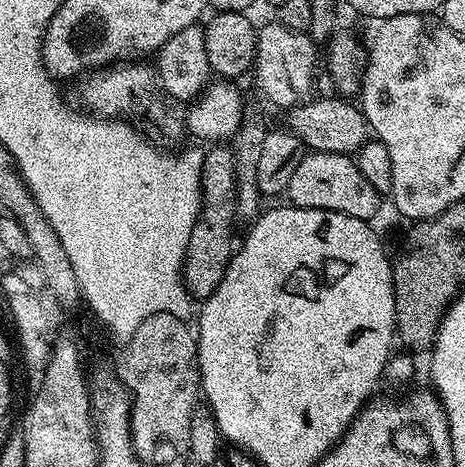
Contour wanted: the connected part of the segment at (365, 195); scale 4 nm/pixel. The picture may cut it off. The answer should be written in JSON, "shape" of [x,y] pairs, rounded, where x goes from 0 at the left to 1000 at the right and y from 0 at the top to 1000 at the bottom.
{"shape":[[[654,325],[647,349],[639,349],[639,366],[630,366],[630,383],[617,394],[615,428],[641,448],[697,448],[725,452],[742,460],[759,460],[785,475],[815,448],[819,415],[806,407],[802,392],[768,366],[761,343],[744,328]]]}

